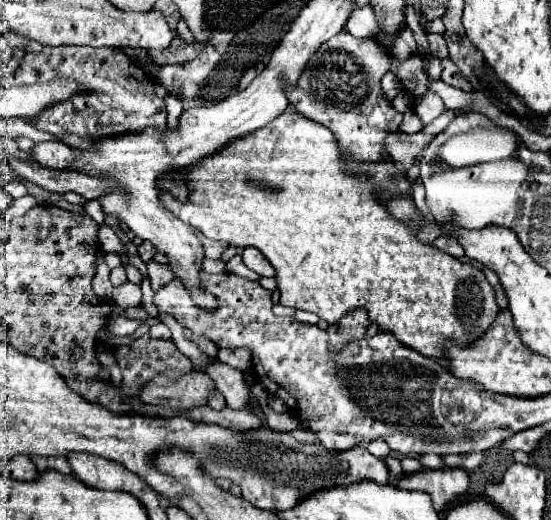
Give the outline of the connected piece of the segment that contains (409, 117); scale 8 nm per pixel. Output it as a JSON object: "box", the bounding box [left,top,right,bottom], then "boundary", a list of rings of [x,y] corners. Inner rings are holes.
{"box":[399,110,423,134],"boundary":[[[410,110],[403,115],[403,121],[401,122],[399,128],[406,134],[415,134],[423,128],[423,124],[417,115]]]}

